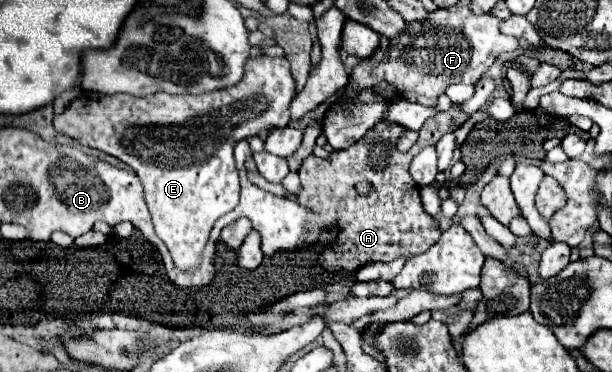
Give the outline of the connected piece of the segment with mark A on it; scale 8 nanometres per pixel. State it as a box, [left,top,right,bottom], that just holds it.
[296,104,468,272]

